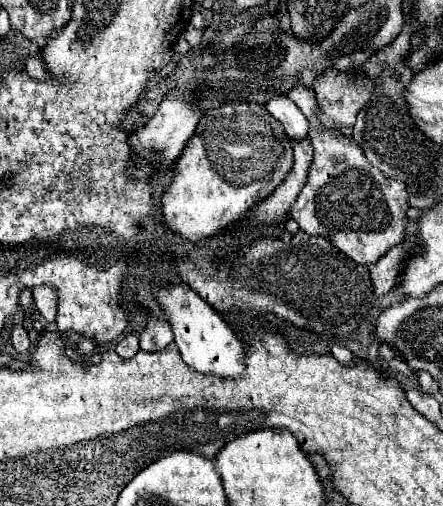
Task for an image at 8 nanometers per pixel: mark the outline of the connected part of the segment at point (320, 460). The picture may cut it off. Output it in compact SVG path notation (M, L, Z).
M314 453L314 455L310 455L310 461L316 465L316 471L318 471L318 475L320 475L320 479L322 479L322 481L326 481L326 479L330 479L330 477L332 477L332 469L330 469L328 461L326 461L322 455Z

